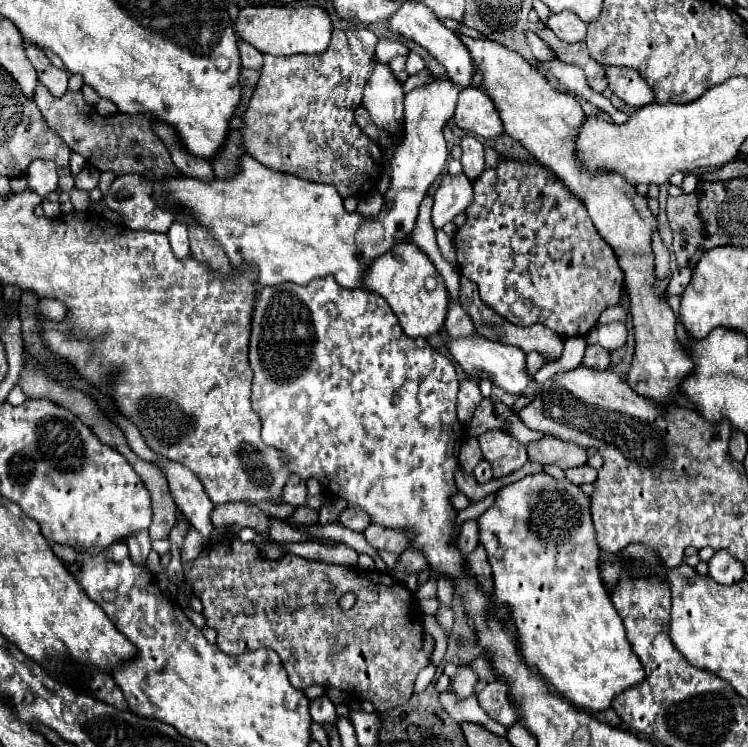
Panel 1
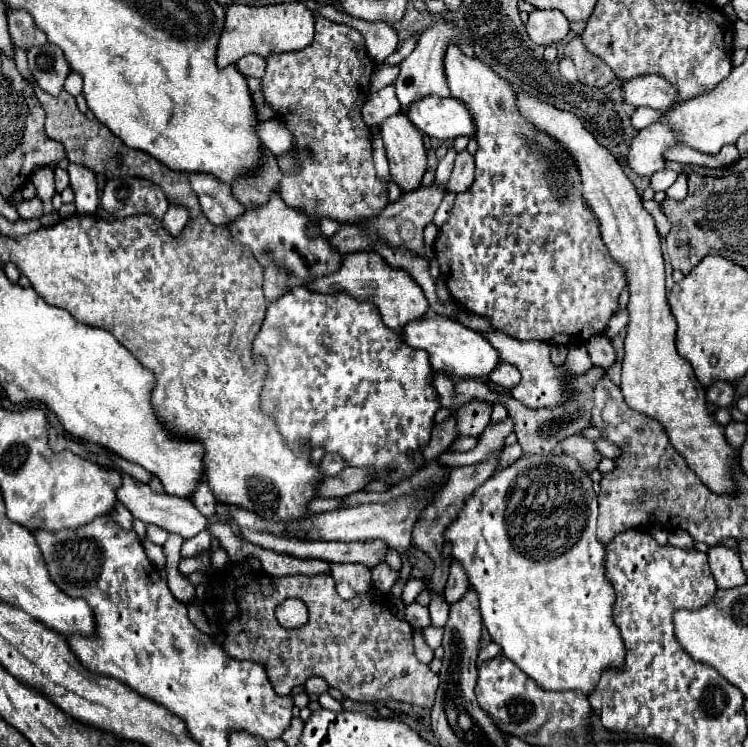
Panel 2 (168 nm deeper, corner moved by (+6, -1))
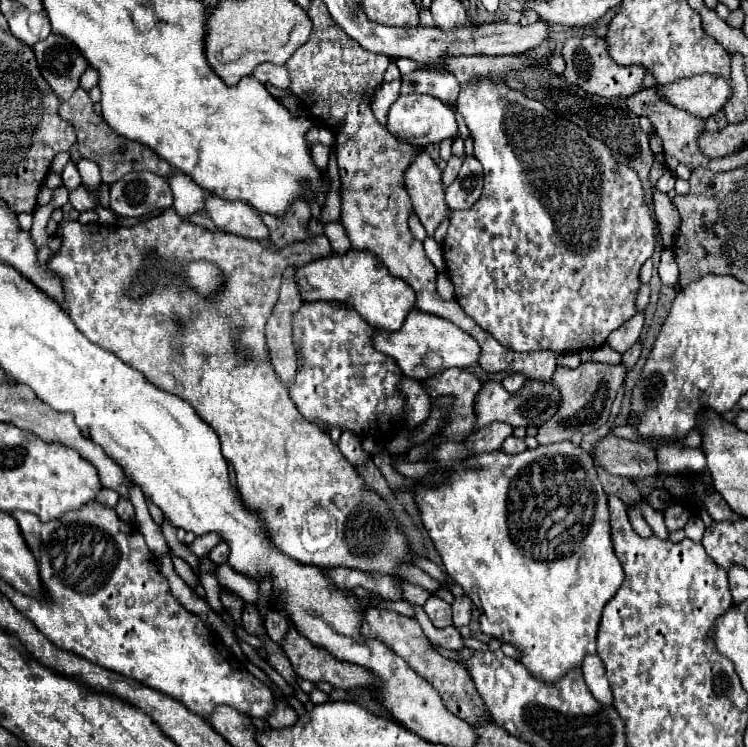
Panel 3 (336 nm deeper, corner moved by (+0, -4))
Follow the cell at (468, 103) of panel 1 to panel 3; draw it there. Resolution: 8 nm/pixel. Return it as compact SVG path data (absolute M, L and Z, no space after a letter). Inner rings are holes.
M408 94L398 96L398 100L388 110L388 132L396 138L414 144L414 146L426 146L432 142L442 142L444 138L456 138L458 136L458 124L456 124L456 112L452 106L444 104L442 100L426 94Z

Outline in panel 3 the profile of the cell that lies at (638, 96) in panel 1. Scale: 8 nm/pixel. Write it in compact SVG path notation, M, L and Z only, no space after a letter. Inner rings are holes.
M692 76L688 80L656 86L656 92L666 104L674 104L674 108L686 110L700 118L708 118L720 110L730 96L730 80L716 76Z

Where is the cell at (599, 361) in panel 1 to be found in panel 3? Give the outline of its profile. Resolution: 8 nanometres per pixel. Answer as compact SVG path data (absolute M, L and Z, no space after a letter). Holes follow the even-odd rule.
M636 342L630 350L626 350L626 352L622 354L622 364L624 364L624 368L626 368L626 370L632 370L634 364L638 362L638 358L640 358L640 344Z

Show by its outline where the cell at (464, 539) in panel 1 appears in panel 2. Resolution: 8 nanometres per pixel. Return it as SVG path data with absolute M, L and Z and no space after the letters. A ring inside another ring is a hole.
M452 561L452 567L450 567L450 577L448 577L448 583L446 583L446 589L444 589L444 595L446 595L446 601L450 605L454 605L456 601L462 599L462 595L468 591L468 581L466 581L466 573L462 569L462 565L458 565L458 561Z

